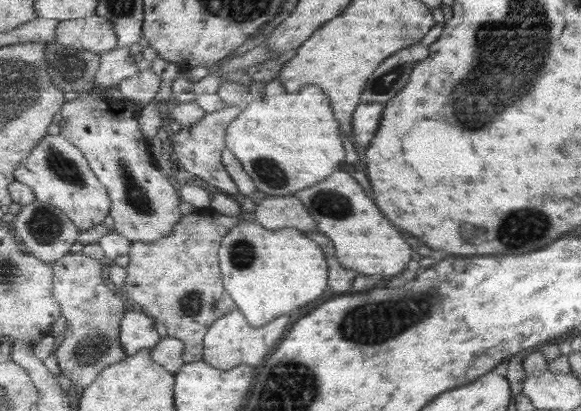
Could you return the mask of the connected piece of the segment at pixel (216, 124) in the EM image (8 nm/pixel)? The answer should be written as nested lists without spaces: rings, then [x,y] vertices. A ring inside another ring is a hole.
[[[229,106],[217,112],[207,113],[193,126],[182,127],[175,134],[170,134],[172,148],[176,153],[177,163],[183,175],[196,175],[223,193],[239,194],[240,188],[224,165],[224,150],[228,147],[229,125],[242,113],[243,106]]]

